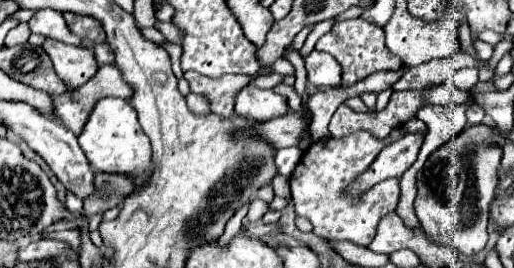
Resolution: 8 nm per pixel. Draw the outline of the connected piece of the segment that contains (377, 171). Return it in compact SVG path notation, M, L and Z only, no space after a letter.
M408 133L400 141L394 141L384 147L376 161L370 165L370 169L350 187L350 193L358 195L366 187L370 189L370 185L376 185L378 181L384 181L388 177L400 177L416 161L422 143L424 133Z

